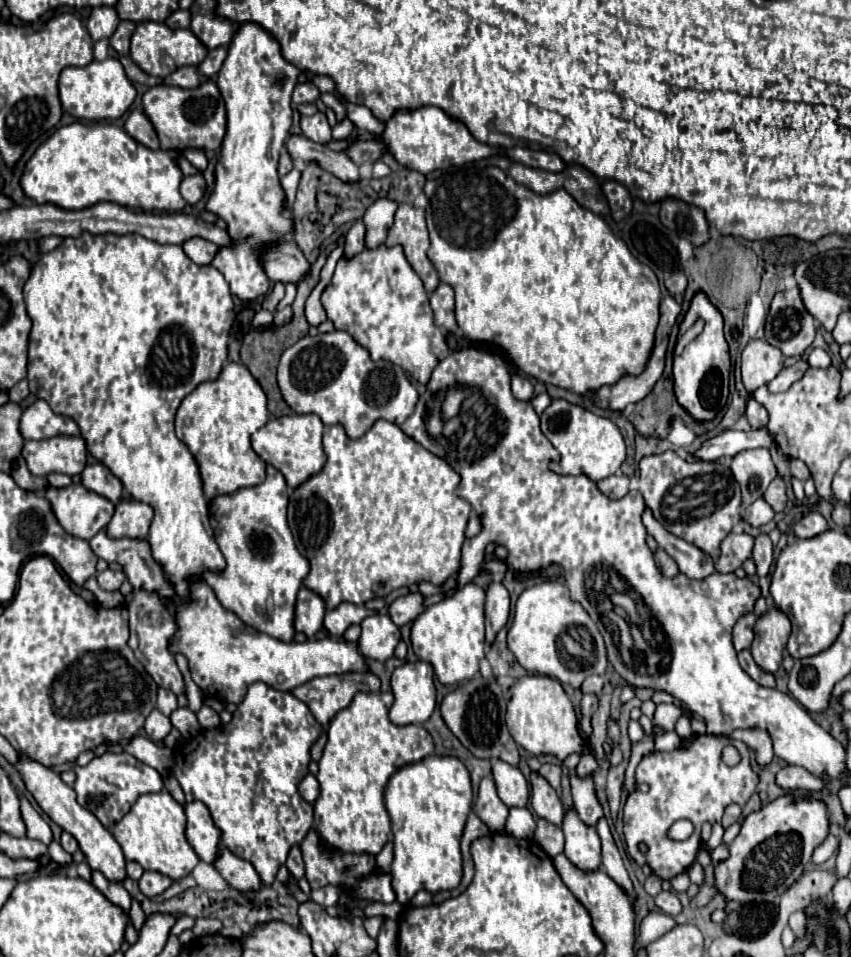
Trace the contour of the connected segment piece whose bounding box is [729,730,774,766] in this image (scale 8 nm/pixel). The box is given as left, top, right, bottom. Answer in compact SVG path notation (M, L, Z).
M736 730L736 732L730 734L729 738L744 740L752 748L758 766L768 766L772 762L774 752L772 752L772 742L770 742L768 732L762 732L762 730Z

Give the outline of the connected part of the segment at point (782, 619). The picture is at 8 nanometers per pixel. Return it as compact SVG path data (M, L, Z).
M772 600L768 606L768 612L762 614L754 626L754 642L750 652L764 672L774 674L780 668L782 650L790 636L790 620L772 604Z

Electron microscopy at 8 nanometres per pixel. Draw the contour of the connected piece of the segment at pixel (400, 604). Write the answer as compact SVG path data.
M408 594L408 596L400 596L396 598L392 604L388 604L388 616L392 618L392 622L396 626L404 626L406 622L412 622L422 610L422 596L416 594Z

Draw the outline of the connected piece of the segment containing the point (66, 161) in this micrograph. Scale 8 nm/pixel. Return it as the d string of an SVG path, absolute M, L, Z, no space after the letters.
M74 122L70 126L58 128L38 152L30 158L26 164L24 176L22 176L22 188L28 198L32 198L36 204L56 204L66 210L78 210L94 206L102 200L122 204L130 210L140 212L180 212L184 210L186 202L180 194L180 182L184 180L184 174L178 166L178 150L150 150L136 142L124 128L118 128L114 124L100 124L100 122Z

